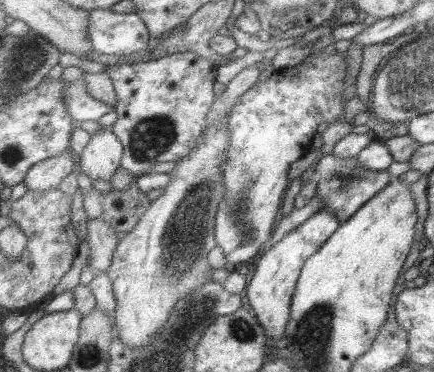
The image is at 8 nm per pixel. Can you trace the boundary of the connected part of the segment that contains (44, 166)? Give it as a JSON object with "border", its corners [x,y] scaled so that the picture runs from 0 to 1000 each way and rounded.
{"border":[[[159,398],[69,446],[55,465],[51,495],[65,513],[83,519],[129,508],[143,478],[157,473],[171,446],[175,446],[175,427]]]}

